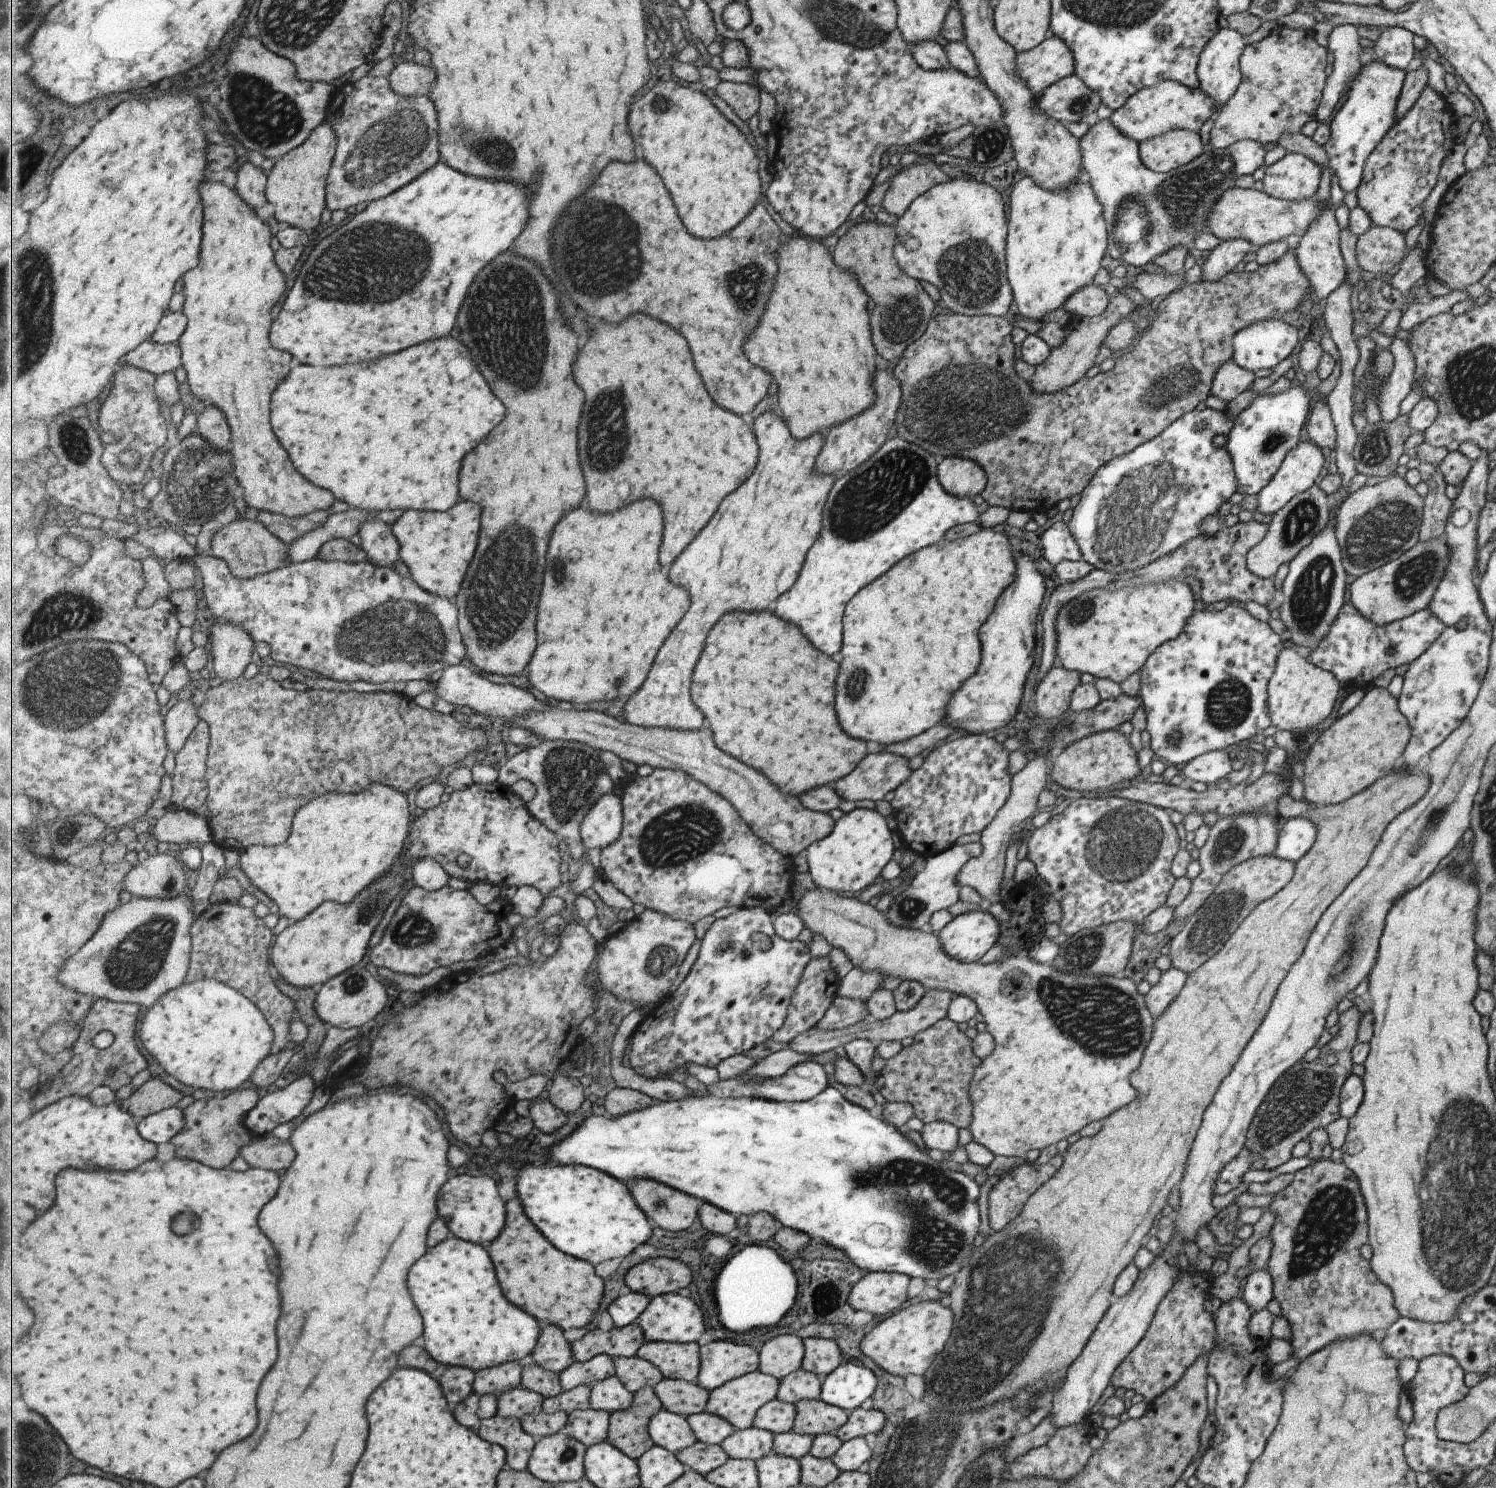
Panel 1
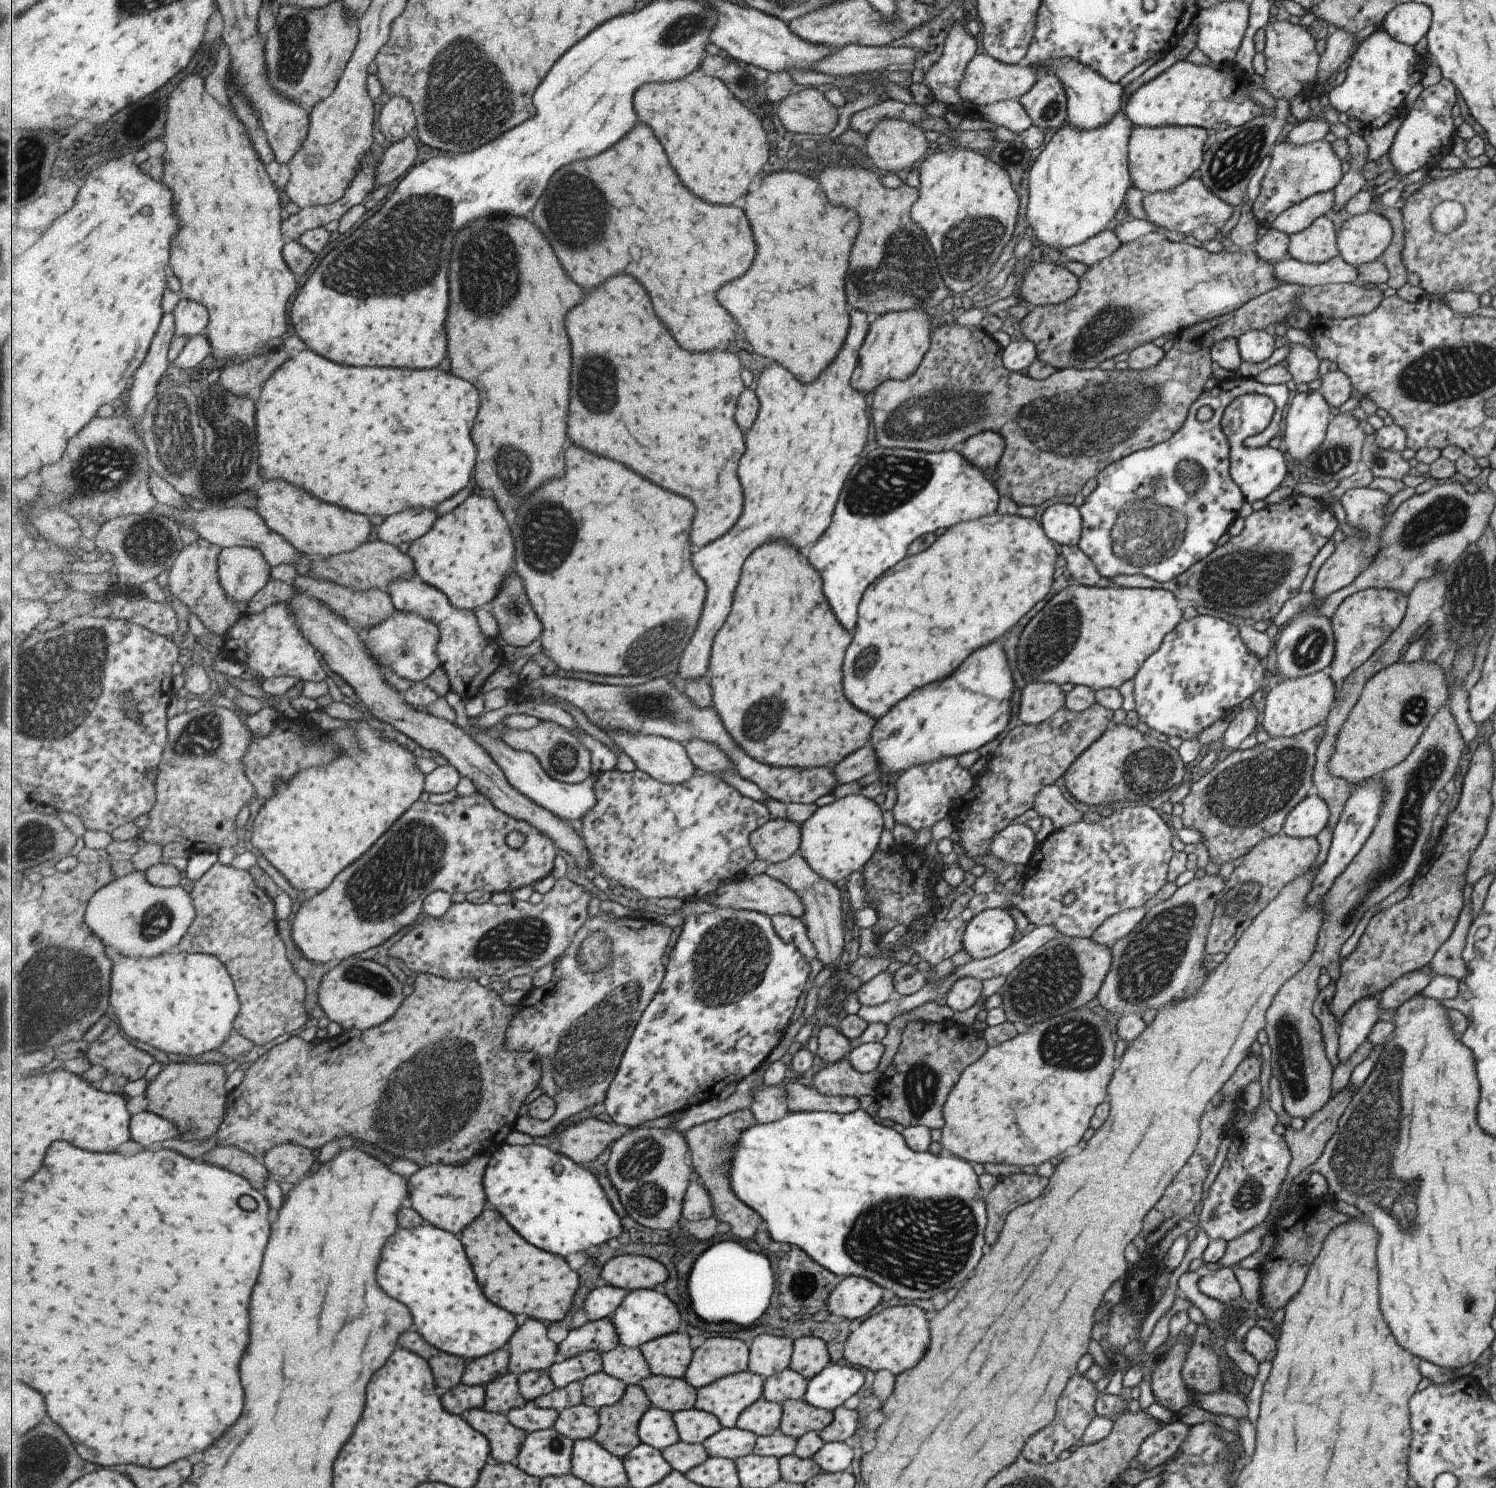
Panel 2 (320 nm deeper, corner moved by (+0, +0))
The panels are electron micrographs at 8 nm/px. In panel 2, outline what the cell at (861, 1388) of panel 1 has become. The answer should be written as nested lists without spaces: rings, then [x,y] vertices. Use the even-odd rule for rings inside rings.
[[[829,1362],[823,1371],[807,1381],[807,1390],[802,1400],[814,1407],[832,1411],[855,1394],[864,1383],[864,1376],[857,1369]]]

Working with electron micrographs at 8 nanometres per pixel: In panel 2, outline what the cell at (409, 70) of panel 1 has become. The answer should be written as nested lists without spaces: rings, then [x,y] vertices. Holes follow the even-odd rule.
[[[407,96],[391,97],[378,112],[377,119],[389,145],[416,134],[416,108]]]

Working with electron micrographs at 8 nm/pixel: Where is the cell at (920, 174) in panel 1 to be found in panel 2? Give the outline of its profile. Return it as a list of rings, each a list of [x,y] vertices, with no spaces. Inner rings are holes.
[[[883,118],[879,120],[875,127],[865,134],[865,144],[863,152],[871,158],[872,163],[879,170],[887,170],[888,174],[904,176],[909,170],[917,168],[919,162],[925,156],[928,141],[923,135],[924,130],[917,125],[895,118]]]

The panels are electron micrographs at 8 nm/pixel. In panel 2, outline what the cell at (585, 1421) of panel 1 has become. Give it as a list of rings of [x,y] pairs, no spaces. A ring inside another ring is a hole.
[[[584,1402],[560,1411],[554,1428],[571,1440],[593,1439],[600,1427],[600,1414]]]

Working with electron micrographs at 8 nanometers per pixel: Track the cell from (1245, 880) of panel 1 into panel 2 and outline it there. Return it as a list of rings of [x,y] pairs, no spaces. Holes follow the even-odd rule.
[[[1283,832],[1260,840],[1250,848],[1224,883],[1223,893],[1214,908],[1204,944],[1207,956],[1219,952],[1227,954],[1257,913],[1277,896],[1283,885],[1303,875],[1313,864],[1317,854],[1319,844],[1315,837],[1290,837]]]

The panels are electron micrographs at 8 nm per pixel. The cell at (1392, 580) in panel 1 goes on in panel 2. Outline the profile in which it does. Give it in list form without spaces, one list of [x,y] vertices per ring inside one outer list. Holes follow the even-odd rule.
[[[1365,589],[1345,597],[1328,618],[1334,636],[1334,651],[1329,672],[1334,684],[1334,700],[1339,696],[1343,681],[1359,668],[1372,652],[1399,626],[1406,609],[1407,596],[1387,589]]]

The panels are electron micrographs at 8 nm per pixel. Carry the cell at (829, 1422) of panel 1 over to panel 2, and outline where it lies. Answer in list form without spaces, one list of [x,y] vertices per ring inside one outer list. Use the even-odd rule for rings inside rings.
[[[802,1399],[784,1400],[780,1407],[778,1429],[794,1439],[809,1431],[818,1433],[832,1422],[832,1411],[814,1407]]]

